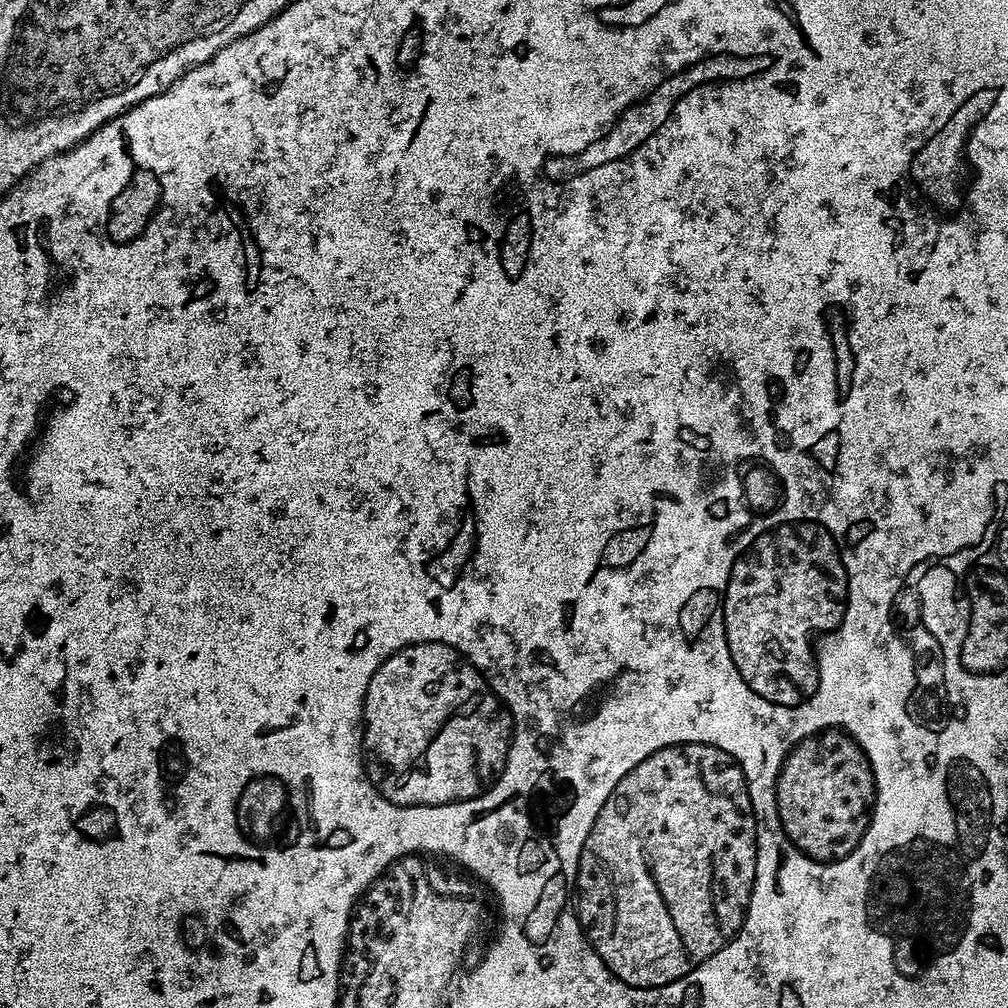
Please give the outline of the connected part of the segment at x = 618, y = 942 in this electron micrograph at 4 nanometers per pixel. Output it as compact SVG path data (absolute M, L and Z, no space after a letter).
M636 868L640 876L624 876L618 869L618 880L640 880L640 884L620 884L620 904L616 905L614 924L614 950L620 962L612 962L609 969L623 984L632 988L661 988L677 981L692 967L687 945L680 936L679 925L672 918L672 910L663 905L656 889L649 883L644 868Z

